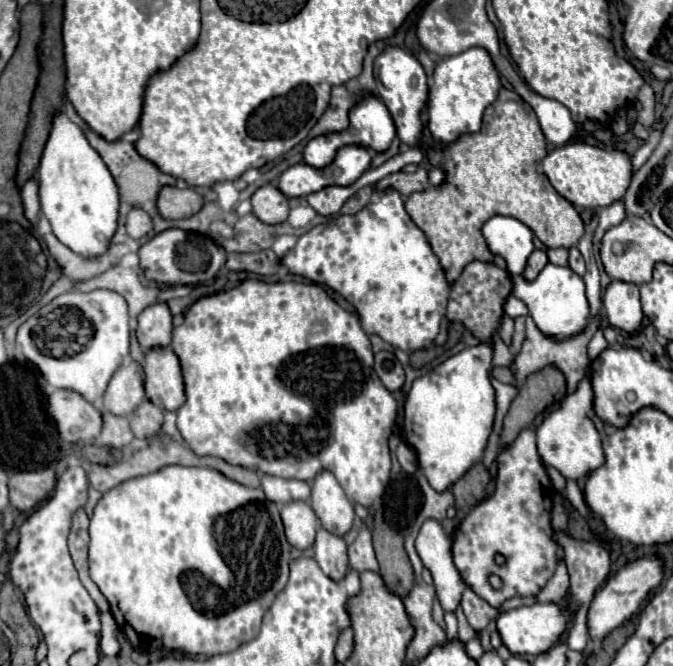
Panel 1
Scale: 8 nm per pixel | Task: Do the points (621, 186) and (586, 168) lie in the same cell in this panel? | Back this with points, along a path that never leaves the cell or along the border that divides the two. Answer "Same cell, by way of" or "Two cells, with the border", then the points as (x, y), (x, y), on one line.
Same cell, by way of (601, 179)

